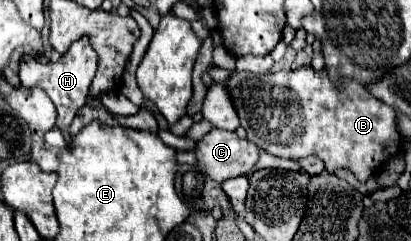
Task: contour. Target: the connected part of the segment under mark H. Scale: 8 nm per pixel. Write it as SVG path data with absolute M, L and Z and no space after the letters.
M80 39L76 43L72 43L72 47L58 59L58 61L48 61L48 63L40 63L36 57L32 55L24 55L22 61L20 61L20 83L24 87L42 87L48 97L52 99L52 103L56 105L58 109L58 121L56 121L56 127L62 131L64 139L68 141L70 139L70 123L74 119L74 115L78 113L80 107L86 105L86 99L88 99L88 87L94 79L94 73L96 73L96 67L98 67L98 55L94 53L94 49L90 47L88 39Z

